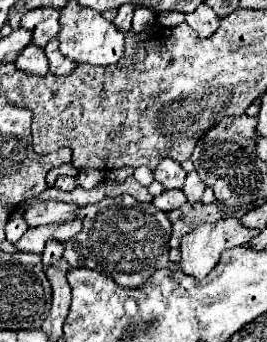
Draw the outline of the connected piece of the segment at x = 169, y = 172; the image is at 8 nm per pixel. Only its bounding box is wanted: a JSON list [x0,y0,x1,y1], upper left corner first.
[153,158,187,190]

